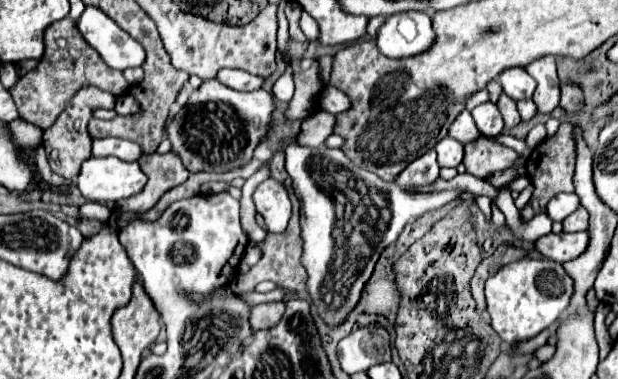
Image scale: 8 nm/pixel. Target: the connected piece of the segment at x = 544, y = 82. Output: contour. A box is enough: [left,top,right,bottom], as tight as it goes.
[524,56,560,114]

